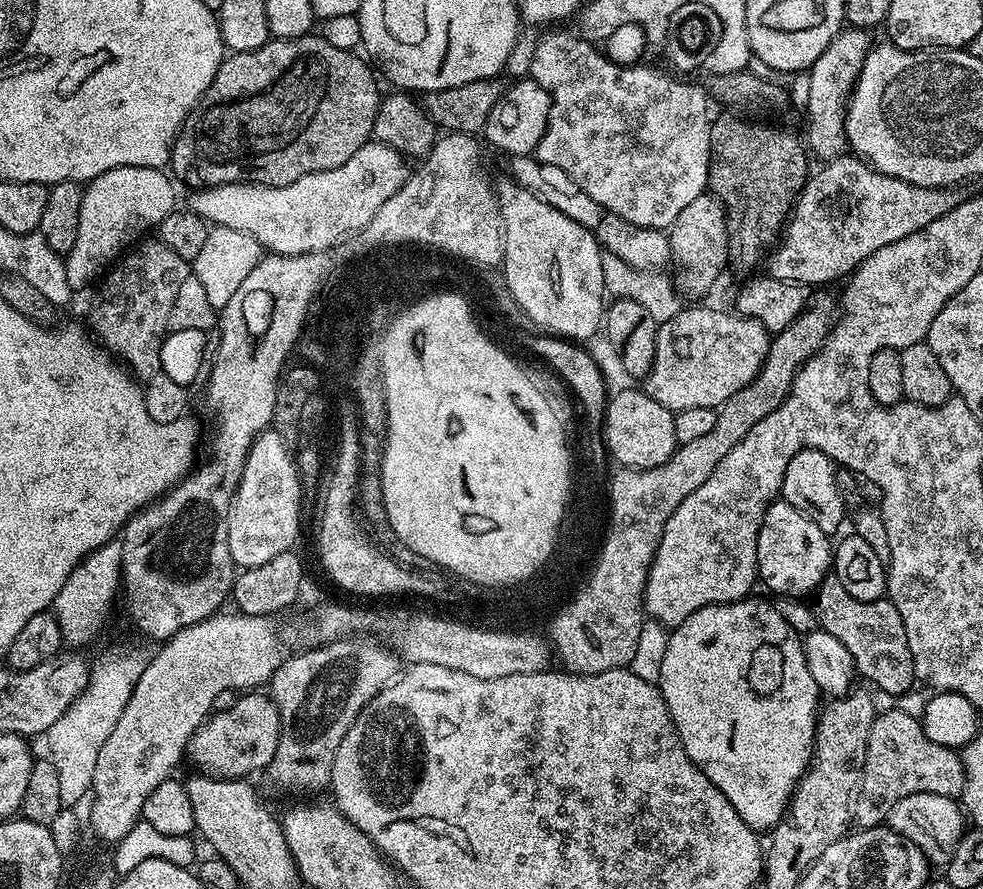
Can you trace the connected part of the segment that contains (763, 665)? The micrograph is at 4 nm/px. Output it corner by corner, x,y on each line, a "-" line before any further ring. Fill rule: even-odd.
752,599
702,606
686,622
671,629
658,687
694,766
726,794
746,826
764,834
784,817
792,792
812,759
822,693
810,678
801,637
796,637
787,618
770,601

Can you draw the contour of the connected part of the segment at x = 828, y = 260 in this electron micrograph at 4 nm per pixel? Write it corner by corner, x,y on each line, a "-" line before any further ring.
855,154
835,156
821,168
824,169
817,176
816,173
809,175
792,207
792,214
788,217
788,223
782,233
782,243
773,248
767,257
766,272
769,276
809,286
828,284
831,280
843,281
851,277
863,260
870,258
884,244
898,242
899,239
922,230
924,226
929,226
930,222
937,221
966,197
965,189
960,186
927,188
902,182
898,178
879,172

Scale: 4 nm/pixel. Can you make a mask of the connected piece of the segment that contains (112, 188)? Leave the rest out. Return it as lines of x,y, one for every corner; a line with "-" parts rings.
118,166
87,181
82,210
78,214
78,236
74,238
74,246
66,254
64,261
66,282
70,282
73,290
80,290
87,284
95,285
101,273
129,245
139,241
147,228
155,229
159,226
162,218
169,216
177,207
177,185
173,177
169,173
168,177
166,173
167,171
146,166

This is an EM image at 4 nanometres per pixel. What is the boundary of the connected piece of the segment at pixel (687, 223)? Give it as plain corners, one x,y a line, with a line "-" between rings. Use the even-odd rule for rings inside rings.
705,194
694,198
666,232
672,260
680,269
674,273
674,283
685,296
701,298
714,285
719,275
729,267
727,252
726,214
718,197

